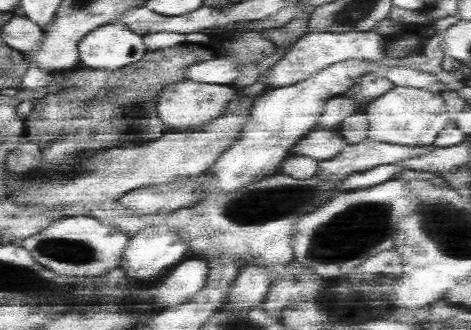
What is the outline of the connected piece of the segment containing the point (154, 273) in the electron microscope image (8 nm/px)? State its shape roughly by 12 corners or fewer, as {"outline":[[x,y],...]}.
{"outline":[[166,227],[130,237],[120,267],[130,281],[162,277],[188,255]]}

